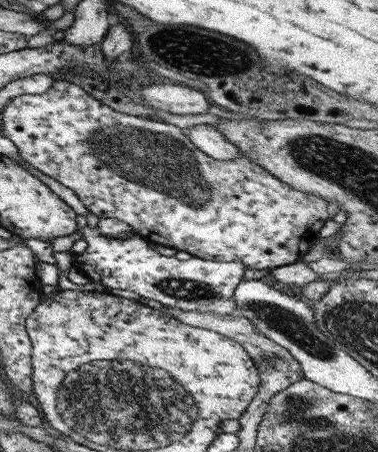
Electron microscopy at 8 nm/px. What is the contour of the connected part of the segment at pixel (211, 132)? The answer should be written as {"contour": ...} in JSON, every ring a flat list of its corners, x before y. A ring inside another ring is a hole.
{"contour":[[198,124,190,128,191,132,188,138,202,152,216,160,238,160,240,150,234,146,220,130,209,124]]}

